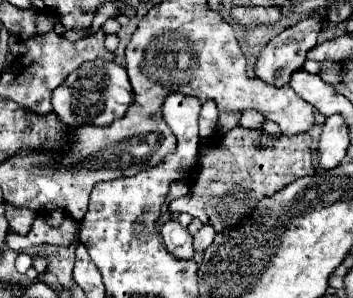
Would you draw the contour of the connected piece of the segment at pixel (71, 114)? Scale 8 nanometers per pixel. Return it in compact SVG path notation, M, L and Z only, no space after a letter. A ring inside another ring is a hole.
M92 60L84 62L80 68L68 74L68 78L54 90L52 94L52 108L54 114L68 126L108 126L108 122L126 114L128 106L132 104L132 86L128 82L128 74L116 62L106 60ZM98 80L104 80L104 86L98 86Z

